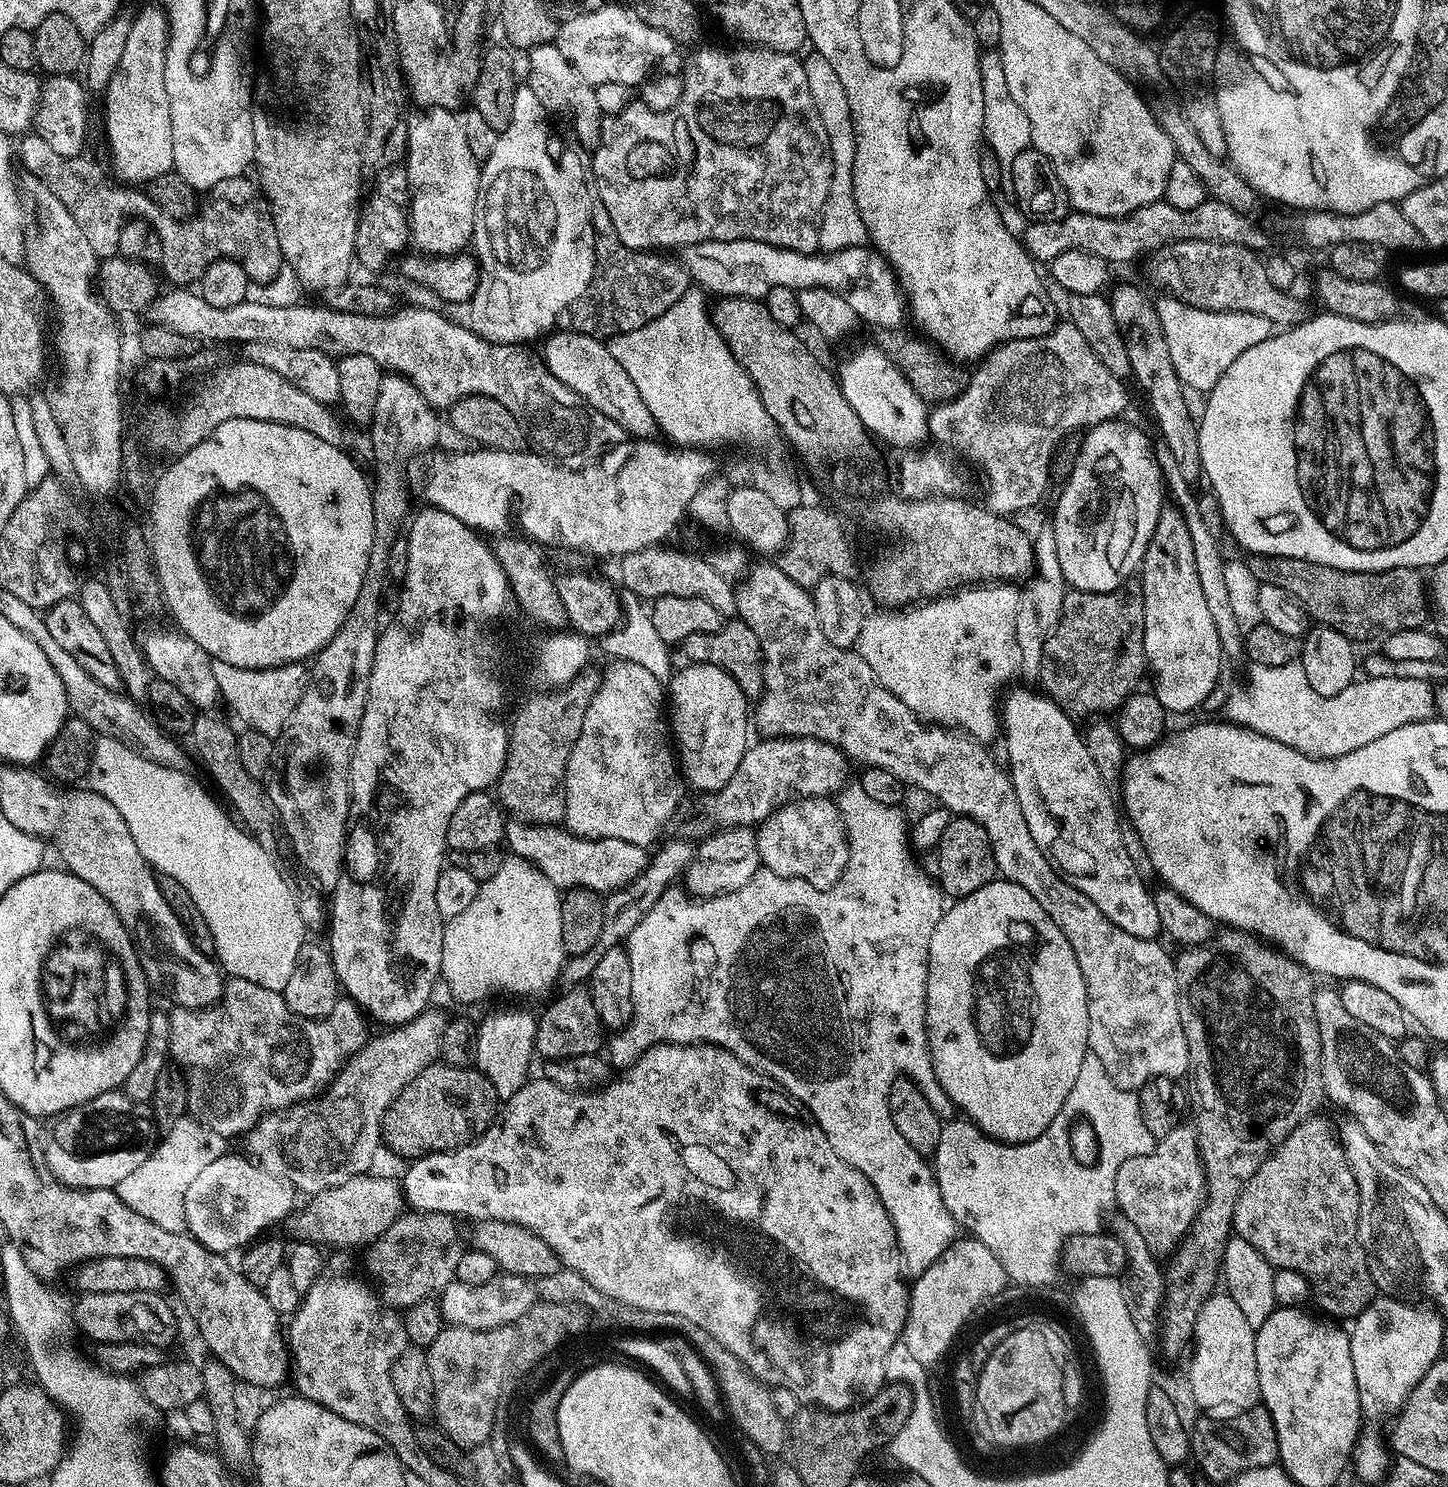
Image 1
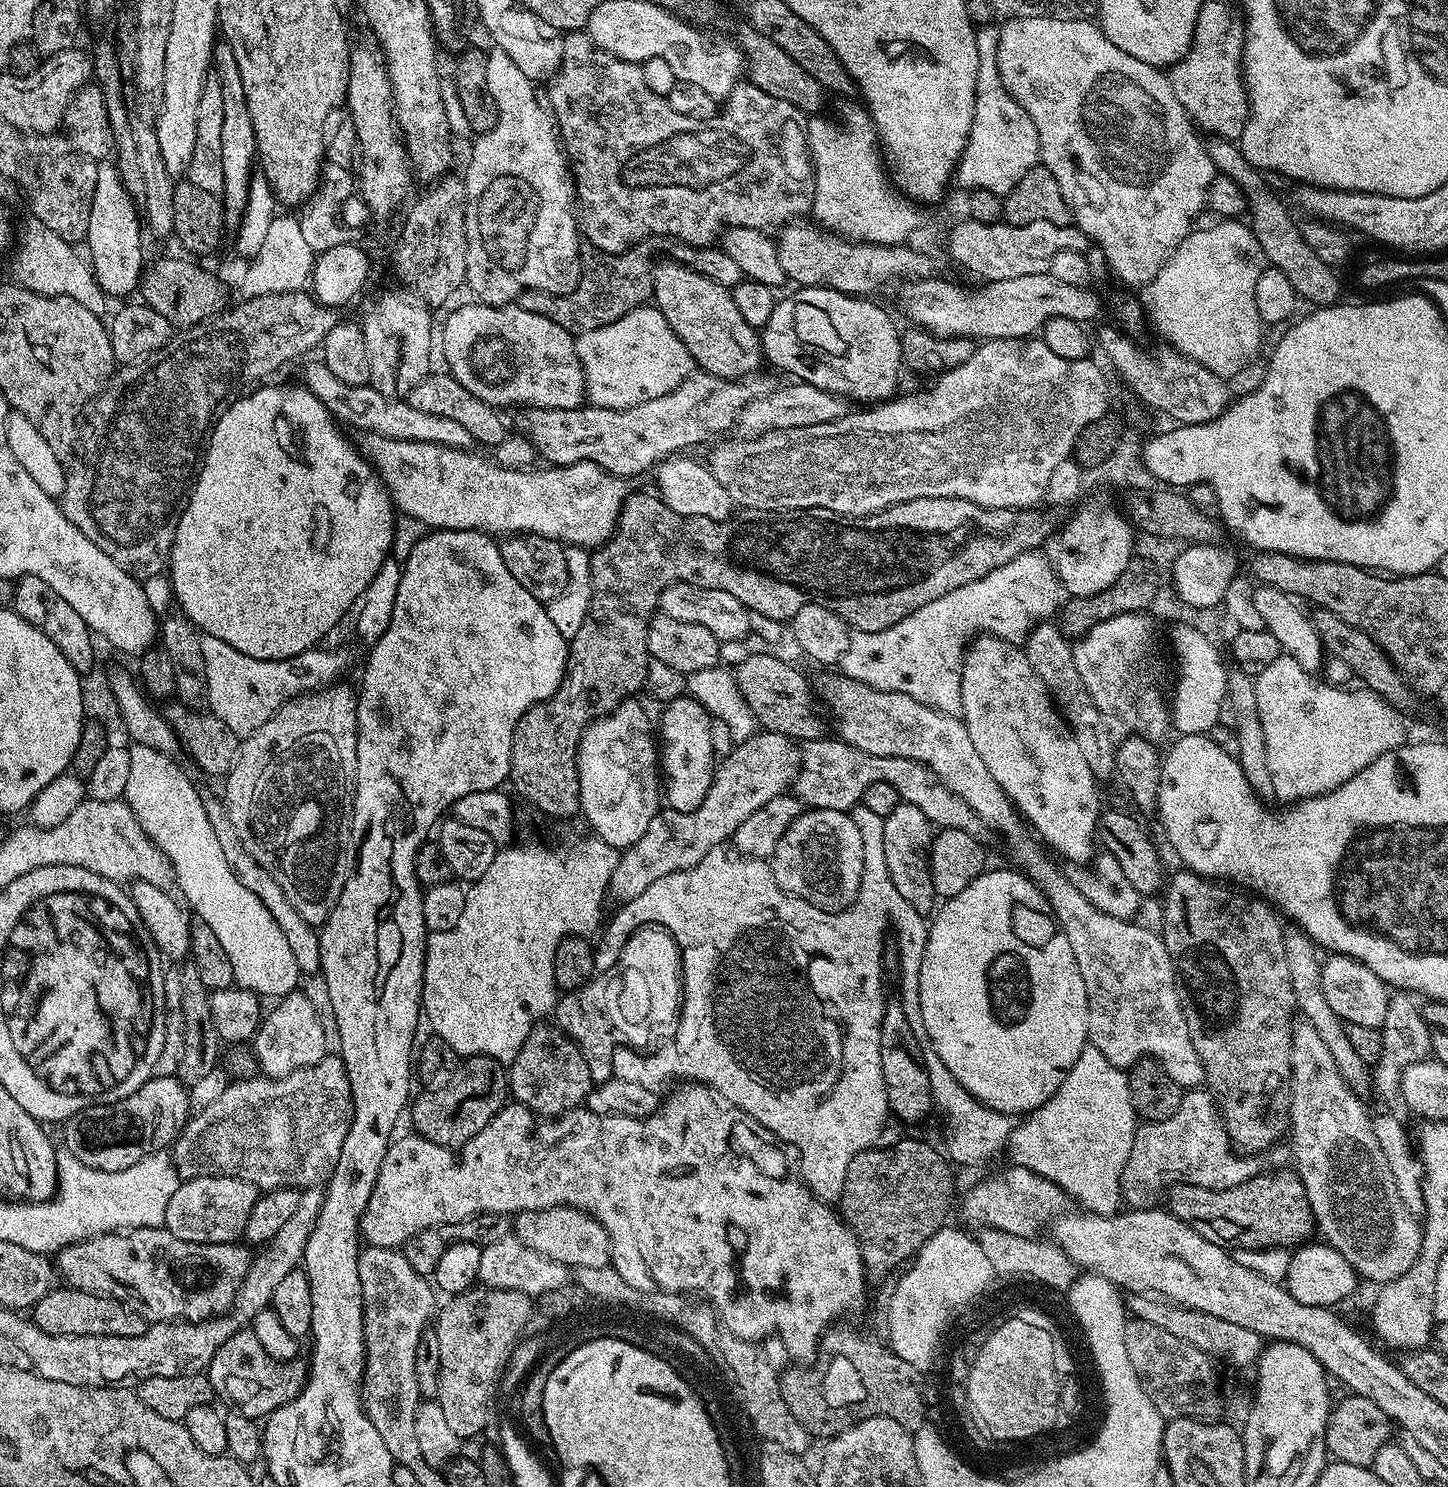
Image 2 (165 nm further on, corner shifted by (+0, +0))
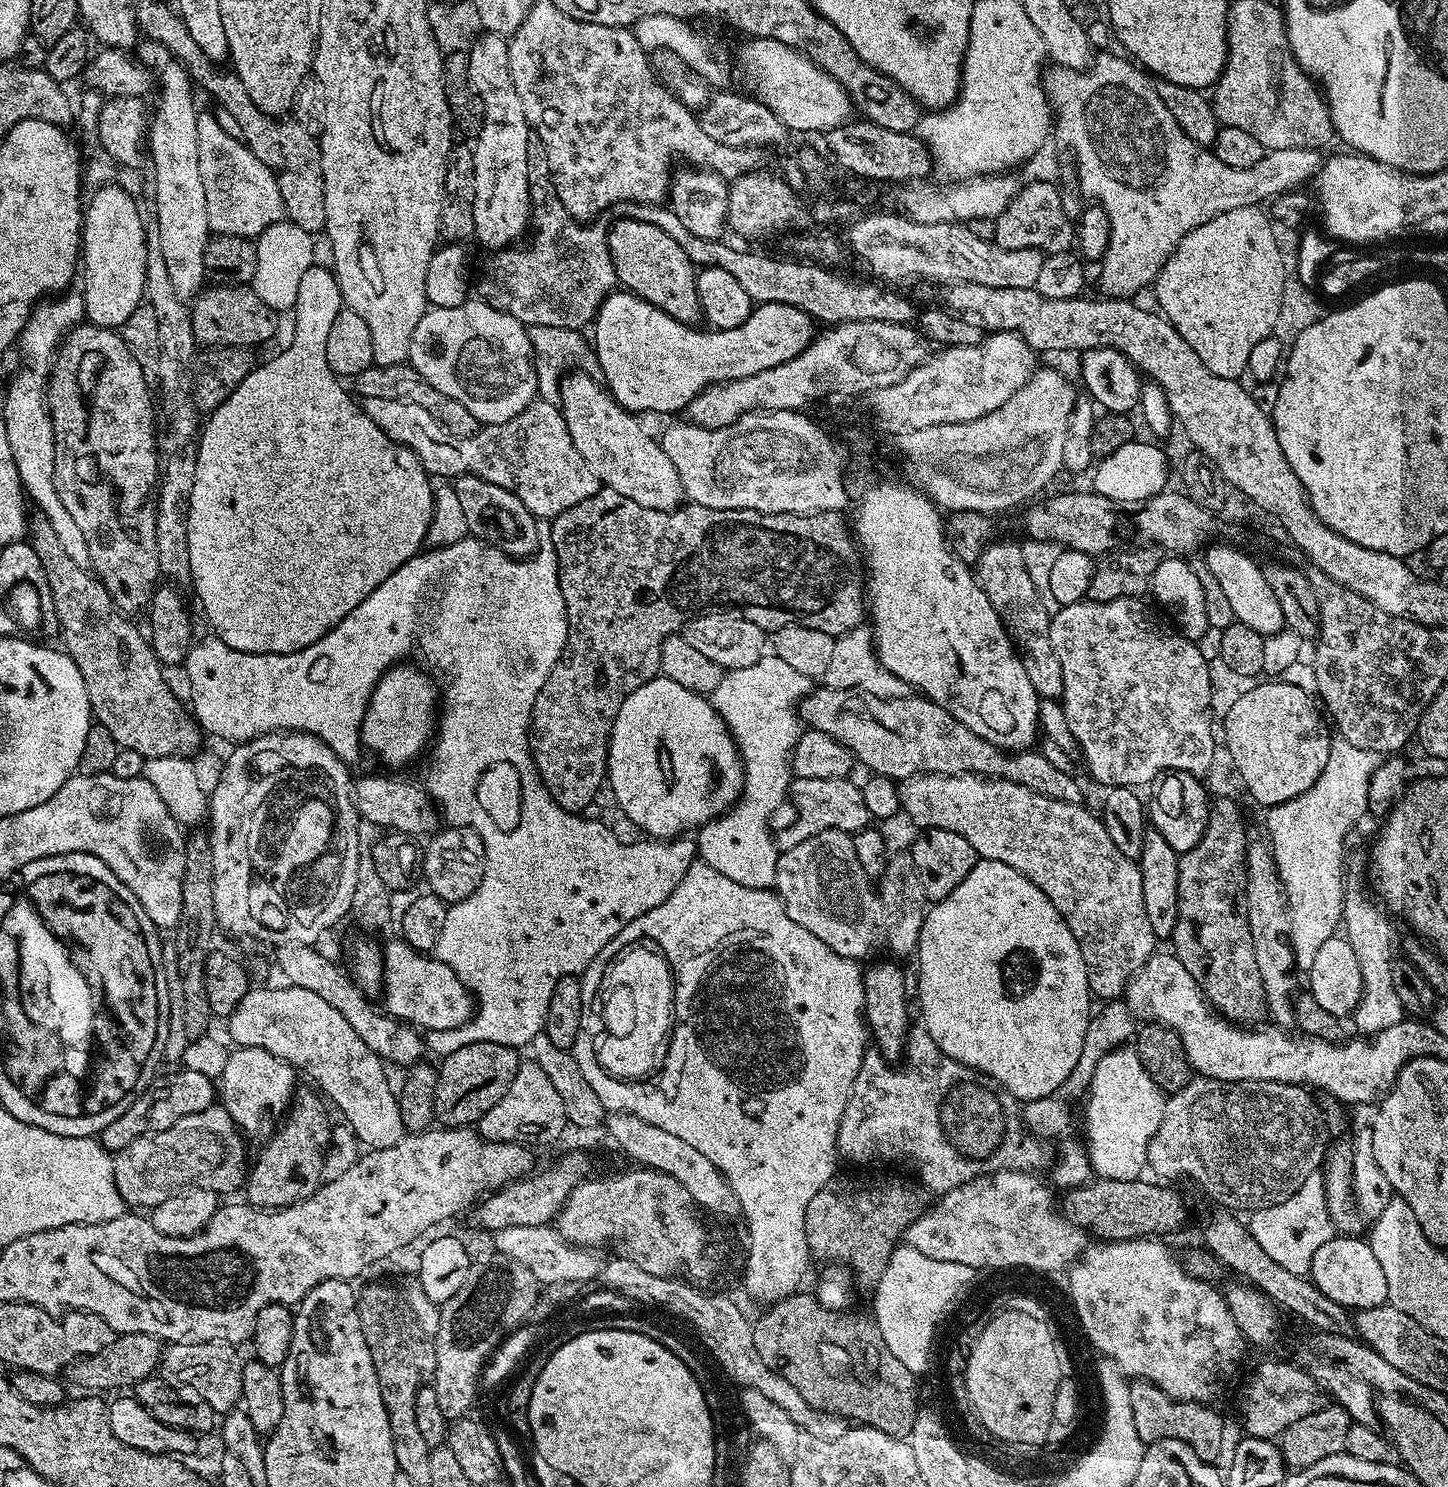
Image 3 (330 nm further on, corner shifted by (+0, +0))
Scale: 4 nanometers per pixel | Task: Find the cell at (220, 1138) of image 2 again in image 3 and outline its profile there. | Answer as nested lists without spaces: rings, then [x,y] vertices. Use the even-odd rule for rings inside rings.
[[[222,1106],[178,1118],[174,1126],[139,1136],[130,1142],[130,1146],[115,1153],[113,1172],[116,1184],[125,1201],[132,1206],[137,1204],[140,1210],[156,1208],[166,1202],[166,1198],[174,1198],[174,1194],[185,1192],[188,1188],[205,1188],[217,1194],[232,1192],[236,1187],[237,1191],[246,1180],[243,1138]]]

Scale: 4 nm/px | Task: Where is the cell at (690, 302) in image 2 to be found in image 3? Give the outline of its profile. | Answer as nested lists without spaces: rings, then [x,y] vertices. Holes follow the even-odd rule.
[[[620,218],[608,230],[608,244],[619,283],[627,291],[641,296],[683,324],[692,326],[701,319],[700,303],[696,297],[697,269],[688,257],[688,252],[682,250],[678,242],[674,242],[667,227],[660,225],[659,228],[646,220]]]

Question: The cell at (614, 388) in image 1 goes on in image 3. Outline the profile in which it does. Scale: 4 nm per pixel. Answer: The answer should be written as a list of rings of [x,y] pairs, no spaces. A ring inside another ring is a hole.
[[[469,298],[453,308],[429,307],[410,338],[407,363],[434,390],[462,402],[484,426],[510,422],[538,396],[528,328],[479,298]]]

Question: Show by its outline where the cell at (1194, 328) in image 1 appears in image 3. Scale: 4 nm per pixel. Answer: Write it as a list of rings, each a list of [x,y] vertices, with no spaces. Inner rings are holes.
[[[1259,207],[1239,208],[1238,210],[1230,210],[1226,214],[1218,214],[1218,218],[1214,218],[1194,230],[1190,230],[1190,234],[1186,234],[1186,238],[1182,238],[1180,245],[1173,250],[1168,261],[1162,266],[1162,270],[1158,274],[1154,285],[1156,300],[1160,303],[1161,308],[1159,308],[1159,311],[1164,319],[1172,323],[1174,330],[1178,330],[1178,334],[1182,334],[1182,338],[1186,338],[1186,342],[1192,347],[1194,354],[1200,356],[1200,361],[1206,367],[1214,369],[1222,378],[1237,379],[1238,373],[1236,371],[1239,368],[1240,370],[1247,369],[1250,350],[1262,339],[1273,335],[1274,324],[1279,318],[1279,302],[1282,300],[1285,275],[1277,245],[1273,241],[1273,235],[1270,234],[1270,224],[1271,219]]]

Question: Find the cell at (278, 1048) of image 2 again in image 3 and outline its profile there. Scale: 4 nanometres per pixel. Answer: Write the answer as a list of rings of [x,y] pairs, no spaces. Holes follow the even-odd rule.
[[[237,1047],[229,1051],[226,1070],[218,1077],[218,1096],[224,1099],[221,1100],[222,1107],[228,1111],[237,1129],[245,1133],[256,1132],[271,1116],[280,1111],[283,1113],[289,1107],[297,1087],[296,1076],[297,1069],[266,1050]]]

